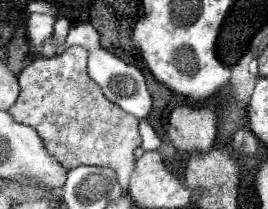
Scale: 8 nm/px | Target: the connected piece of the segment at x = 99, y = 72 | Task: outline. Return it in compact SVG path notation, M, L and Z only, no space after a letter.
M74 24L70 28L70 32L68 32L68 38L66 38L66 46L72 46L72 44L80 44L80 46L84 46L88 50L88 76L102 88L104 96L110 102L118 104L122 110L134 114L136 118L146 118L150 114L152 98L148 94L144 74L134 64L126 64L118 56L104 50L100 46L100 42L98 42L98 32L94 30L92 24Z

